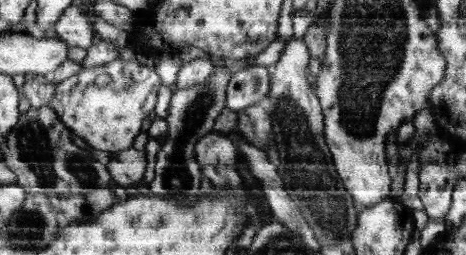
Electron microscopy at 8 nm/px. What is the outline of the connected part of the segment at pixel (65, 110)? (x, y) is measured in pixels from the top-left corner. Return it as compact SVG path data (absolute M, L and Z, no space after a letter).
M115 59L105 67L83 69L75 79L57 85L57 93L51 101L51 109L59 121L81 137L91 149L111 155L123 153L135 147L141 127L151 113L157 111L159 95L163 93L161 77L155 69L137 61Z

